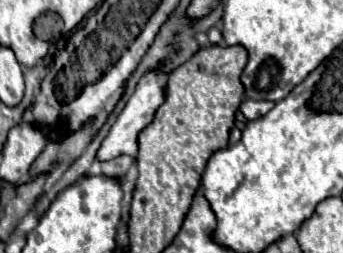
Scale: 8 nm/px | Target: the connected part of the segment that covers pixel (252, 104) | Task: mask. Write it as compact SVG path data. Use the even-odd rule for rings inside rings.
M246 99L246 101L242 101L240 111L244 113L246 119L252 121L252 119L258 119L258 117L266 115L272 107L274 107L272 101L254 101L254 99Z

